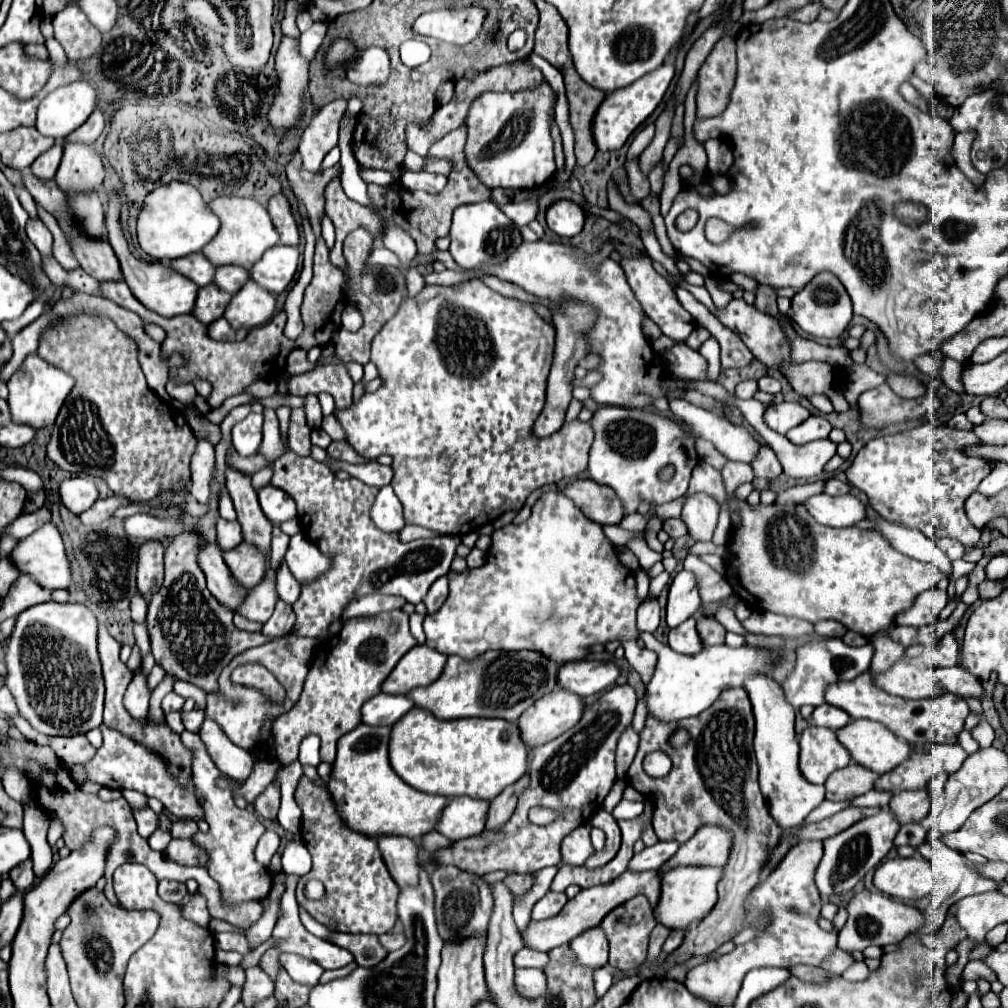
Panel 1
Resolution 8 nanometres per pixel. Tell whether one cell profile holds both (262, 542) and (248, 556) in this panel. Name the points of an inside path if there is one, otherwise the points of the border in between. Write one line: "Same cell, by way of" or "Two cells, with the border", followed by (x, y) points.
Two cells, with the border (243, 542), (250, 544), (251, 546), (257, 547), (258, 551), (262, 552), (263, 558), (265, 558), (266, 560), (266, 572), (264, 573), (264, 580)

